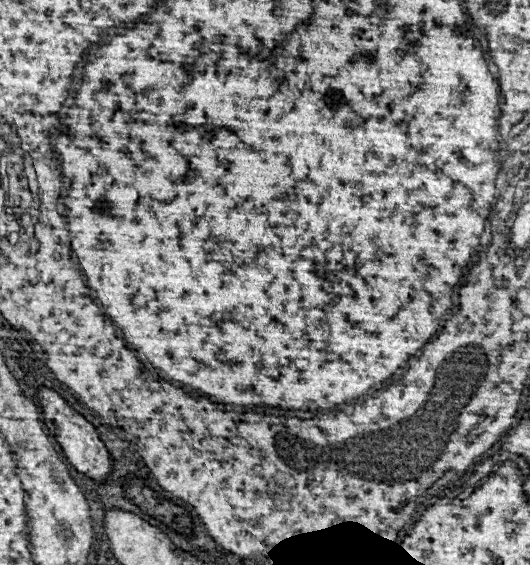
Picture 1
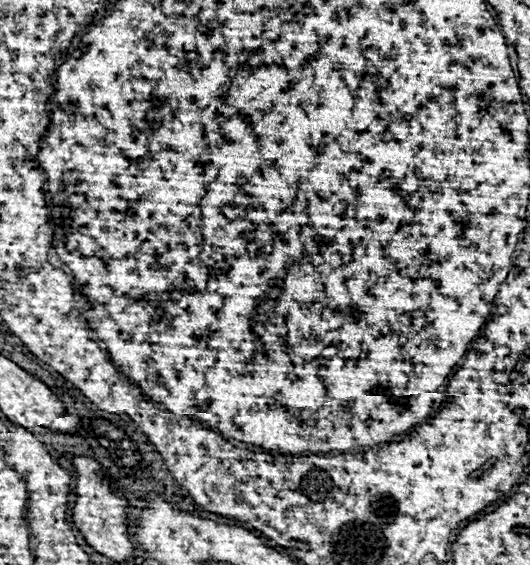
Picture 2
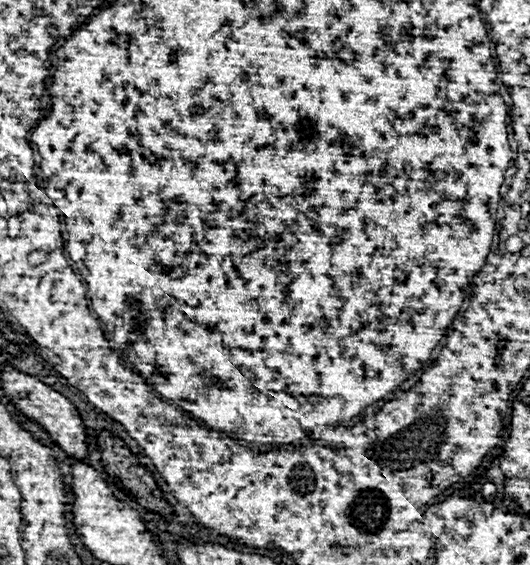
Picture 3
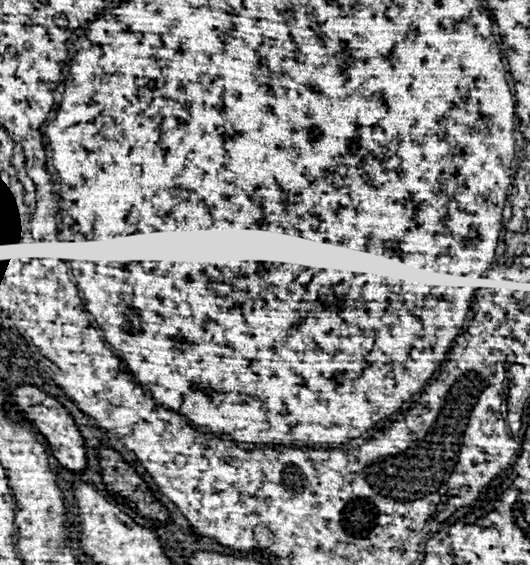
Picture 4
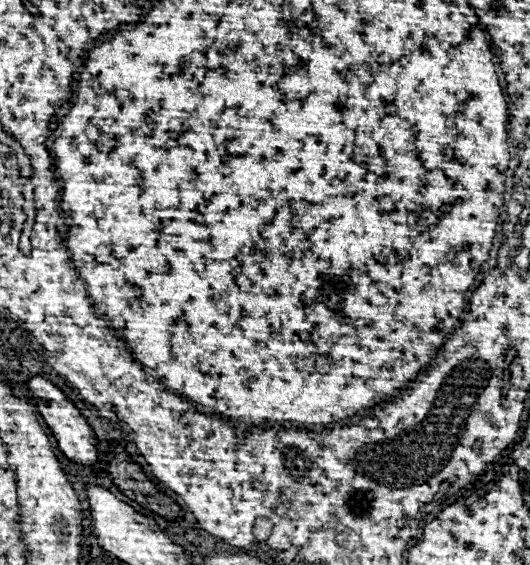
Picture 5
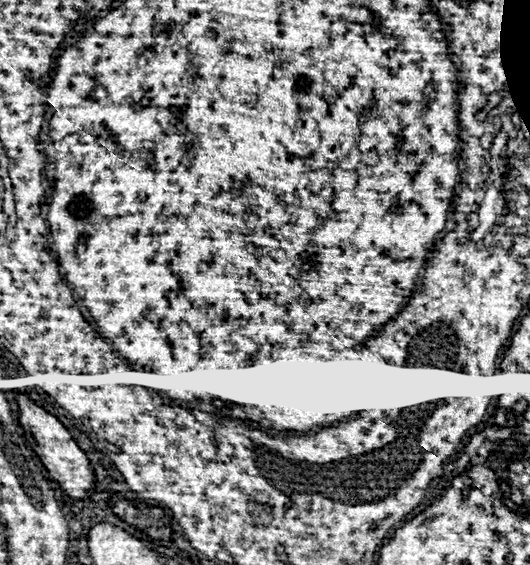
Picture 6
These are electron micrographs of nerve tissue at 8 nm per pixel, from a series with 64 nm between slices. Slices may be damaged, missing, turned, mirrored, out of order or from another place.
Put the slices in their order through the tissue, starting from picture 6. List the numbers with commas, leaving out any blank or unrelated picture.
6, 1, 5, 4, 3, 2

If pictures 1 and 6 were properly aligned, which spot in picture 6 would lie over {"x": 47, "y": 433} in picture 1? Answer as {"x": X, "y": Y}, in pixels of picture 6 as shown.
{"x": 19, "y": 435}

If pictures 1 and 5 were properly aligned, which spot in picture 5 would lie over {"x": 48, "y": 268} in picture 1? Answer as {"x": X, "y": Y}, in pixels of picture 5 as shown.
{"x": 44, "y": 261}

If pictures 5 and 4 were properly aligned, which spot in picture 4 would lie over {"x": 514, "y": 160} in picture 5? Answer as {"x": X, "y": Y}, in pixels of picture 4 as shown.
{"x": 514, "y": 150}

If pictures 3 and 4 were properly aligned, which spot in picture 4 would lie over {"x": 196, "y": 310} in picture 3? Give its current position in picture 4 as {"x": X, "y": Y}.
{"x": 205, "y": 338}

